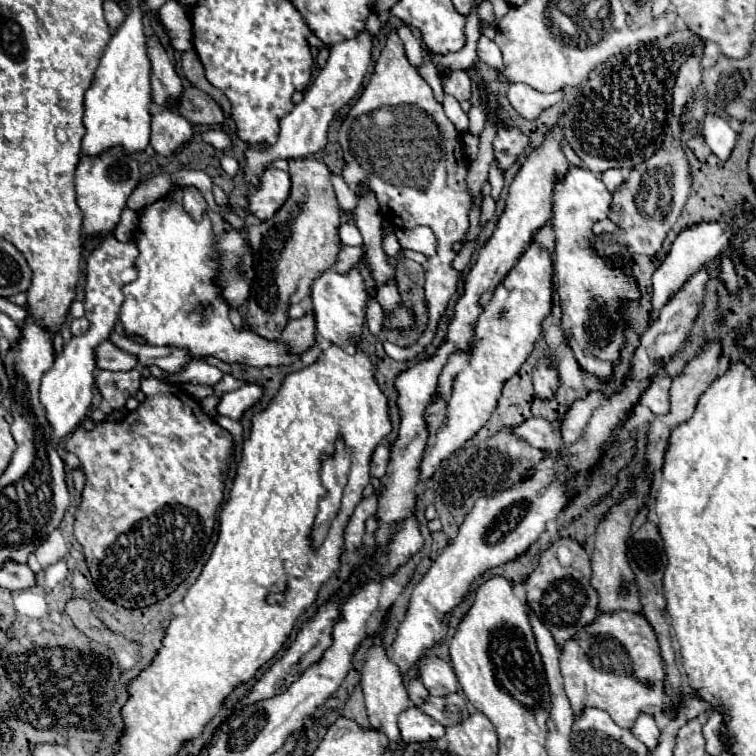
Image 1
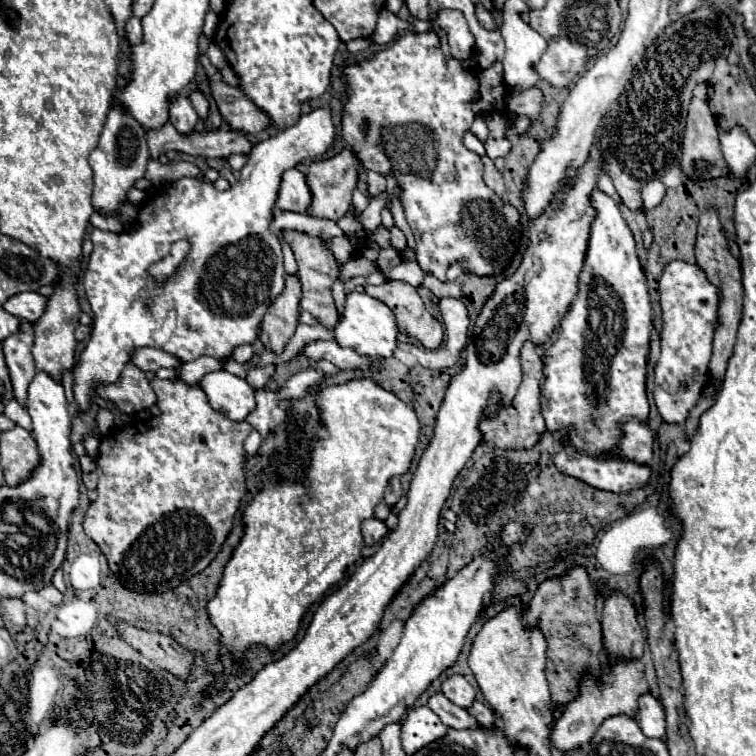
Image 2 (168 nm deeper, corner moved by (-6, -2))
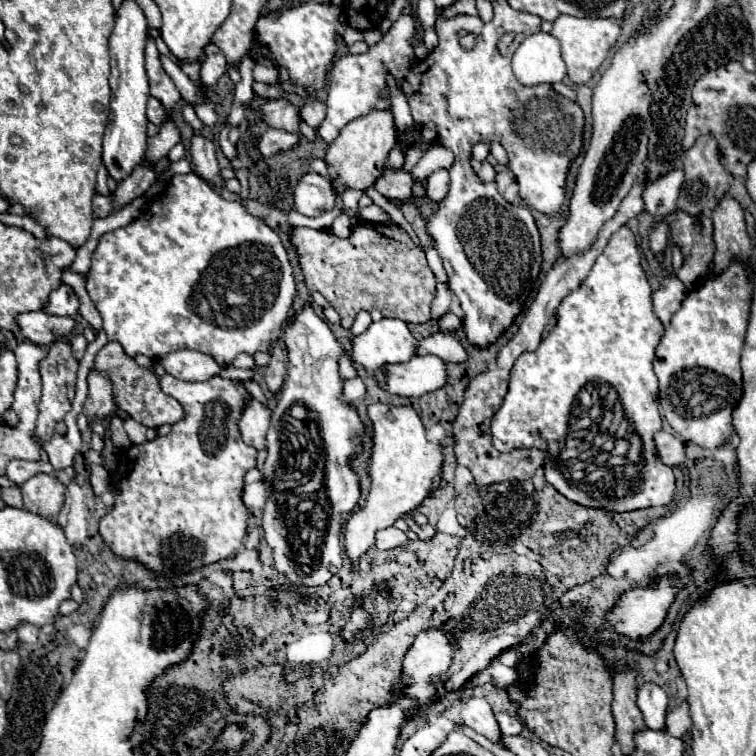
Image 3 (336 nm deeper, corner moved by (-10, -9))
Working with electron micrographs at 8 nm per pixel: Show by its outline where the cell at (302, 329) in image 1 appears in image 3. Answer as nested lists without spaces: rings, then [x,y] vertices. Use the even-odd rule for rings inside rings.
[[[415,180],[413,182],[413,190],[411,196],[405,200],[389,200],[391,204],[395,204],[405,220],[411,224],[413,234],[409,236],[405,232],[405,228],[401,228],[399,224],[381,224],[381,222],[363,222],[363,224],[355,224],[353,232],[349,238],[341,240],[335,234],[327,232],[327,230],[313,230],[313,228],[295,228],[293,230],[293,244],[297,248],[297,256],[299,256],[299,264],[305,276],[305,284],[309,290],[315,290],[319,294],[323,294],[333,308],[339,312],[341,316],[341,326],[343,328],[351,328],[355,322],[357,312],[361,310],[373,310],[377,308],[385,318],[399,318],[403,322],[429,322],[431,320],[431,300],[435,298],[435,276],[427,264],[425,258],[425,250],[433,248],[435,242],[431,240],[427,226],[425,226],[425,218],[419,212],[417,200],[421,200],[425,196],[425,180]]]

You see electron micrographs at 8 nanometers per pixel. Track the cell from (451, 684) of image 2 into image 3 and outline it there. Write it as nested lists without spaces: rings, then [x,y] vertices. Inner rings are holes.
[[[473,696],[473,698],[469,698],[469,700],[461,700],[461,702],[463,702],[463,710],[461,710],[463,724],[469,726],[471,730],[475,730],[477,734],[489,738],[493,744],[499,744],[499,746],[503,748],[503,744],[501,744],[501,736],[503,736],[503,732],[501,732],[501,728],[499,728],[499,724],[497,724],[495,714],[493,714],[491,706],[487,704],[487,700],[485,700],[485,698],[475,698],[475,696]]]

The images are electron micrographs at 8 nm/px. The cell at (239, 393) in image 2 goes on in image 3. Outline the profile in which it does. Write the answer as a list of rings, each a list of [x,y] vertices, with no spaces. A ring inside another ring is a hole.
[[[249,398],[247,406],[243,410],[243,418],[239,422],[239,430],[241,430],[243,442],[251,444],[255,450],[267,448],[265,432],[269,428],[269,418],[271,418],[271,410],[267,410],[255,398]]]

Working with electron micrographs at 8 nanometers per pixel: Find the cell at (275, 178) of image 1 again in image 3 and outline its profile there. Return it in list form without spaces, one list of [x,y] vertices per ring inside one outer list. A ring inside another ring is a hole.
[[[307,172],[295,188],[295,208],[305,216],[319,216],[333,210],[335,202],[337,192],[333,190],[333,180],[327,176]]]

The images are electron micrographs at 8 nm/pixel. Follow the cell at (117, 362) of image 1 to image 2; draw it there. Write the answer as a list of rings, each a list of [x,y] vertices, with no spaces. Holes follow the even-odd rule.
[[[143,347],[143,349],[135,349],[135,353],[131,355],[131,363],[141,371],[157,371],[161,367],[177,367],[181,361],[165,353],[163,349]]]

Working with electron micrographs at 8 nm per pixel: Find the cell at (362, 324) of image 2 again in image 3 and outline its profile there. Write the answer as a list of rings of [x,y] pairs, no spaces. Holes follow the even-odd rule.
[[[395,318],[373,322],[365,334],[353,338],[351,358],[371,372],[381,372],[385,364],[407,362],[417,354],[419,340],[413,338],[407,324]]]

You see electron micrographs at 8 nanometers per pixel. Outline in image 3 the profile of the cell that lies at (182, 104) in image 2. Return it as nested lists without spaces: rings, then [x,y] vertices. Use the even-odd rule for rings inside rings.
[[[193,136],[191,138],[191,162],[193,170],[209,184],[215,188],[225,188],[225,180],[221,178],[221,170],[215,158],[215,146],[203,138],[203,136]]]

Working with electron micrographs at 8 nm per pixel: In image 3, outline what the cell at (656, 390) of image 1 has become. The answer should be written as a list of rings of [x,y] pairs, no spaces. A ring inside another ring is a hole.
[[[731,264],[731,268],[725,268],[713,282],[705,280],[697,286],[697,290],[687,294],[681,308],[673,314],[669,330],[665,330],[653,360],[661,390],[661,414],[687,442],[709,450],[727,444],[727,440],[735,434],[731,414],[739,402],[739,382],[743,388],[739,360],[745,344],[751,294],[753,272],[747,272],[743,264]],[[707,400],[719,400],[723,404],[705,414],[703,404]]]

